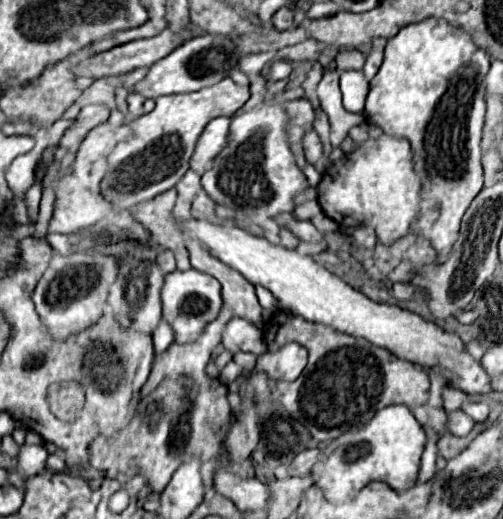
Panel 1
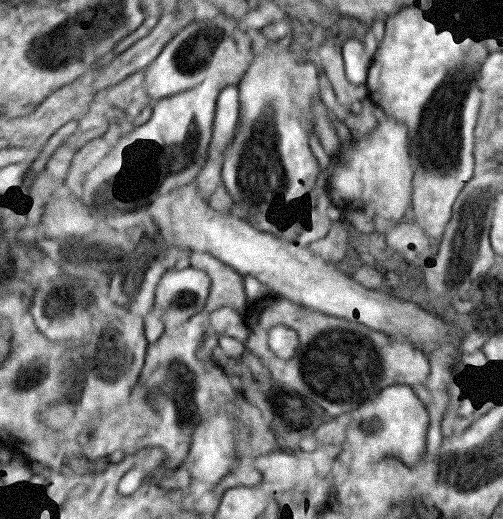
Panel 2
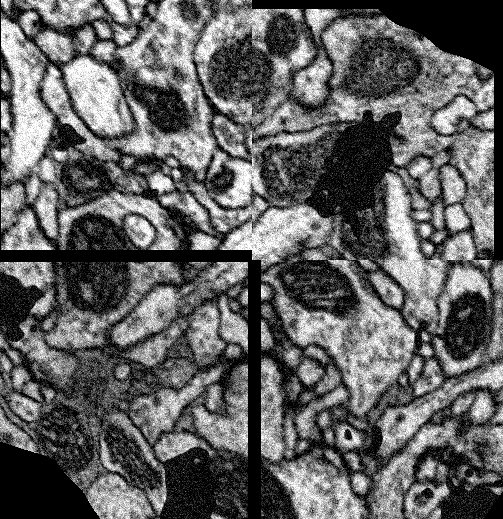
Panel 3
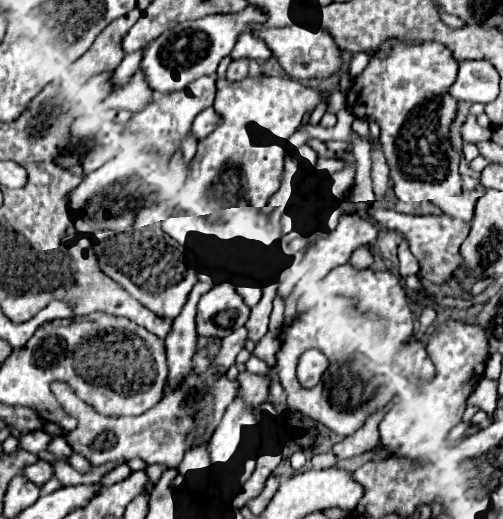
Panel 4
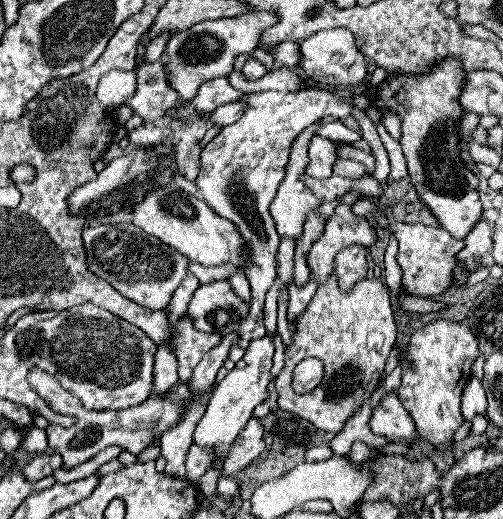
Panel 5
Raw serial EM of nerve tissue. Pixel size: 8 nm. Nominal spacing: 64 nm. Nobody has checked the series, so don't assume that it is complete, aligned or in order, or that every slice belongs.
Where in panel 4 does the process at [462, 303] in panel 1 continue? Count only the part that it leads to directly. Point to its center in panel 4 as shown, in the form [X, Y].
[486, 253]

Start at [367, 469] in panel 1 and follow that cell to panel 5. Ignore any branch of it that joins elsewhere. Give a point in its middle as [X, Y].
[391, 419]

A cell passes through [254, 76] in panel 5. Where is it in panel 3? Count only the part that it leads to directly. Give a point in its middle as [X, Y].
[414, 367]

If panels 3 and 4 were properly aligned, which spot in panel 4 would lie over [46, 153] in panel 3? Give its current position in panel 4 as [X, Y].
[302, 471]

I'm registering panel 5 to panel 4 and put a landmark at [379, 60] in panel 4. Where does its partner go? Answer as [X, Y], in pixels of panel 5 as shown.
[396, 66]

